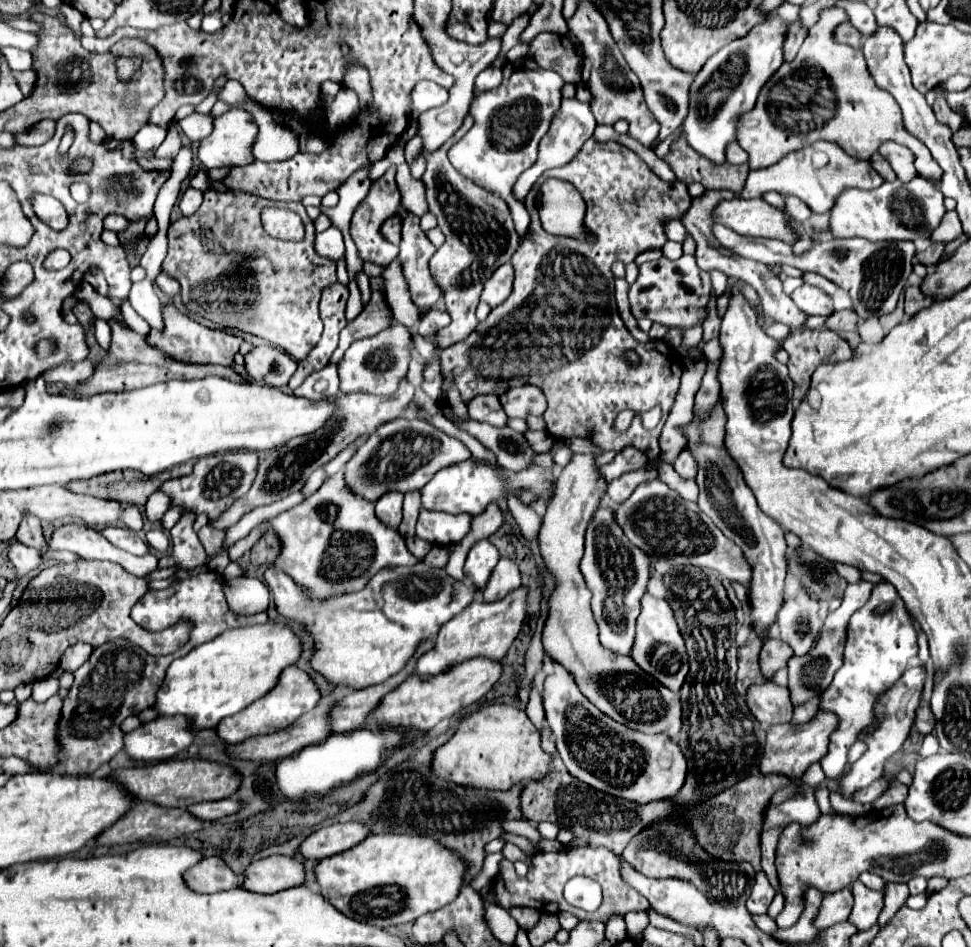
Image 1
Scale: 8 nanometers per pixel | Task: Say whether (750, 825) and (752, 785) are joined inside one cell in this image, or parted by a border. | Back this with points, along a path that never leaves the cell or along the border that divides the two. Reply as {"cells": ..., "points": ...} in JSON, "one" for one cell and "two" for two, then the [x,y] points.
{"cells":"one","points":[[754,805]]}

